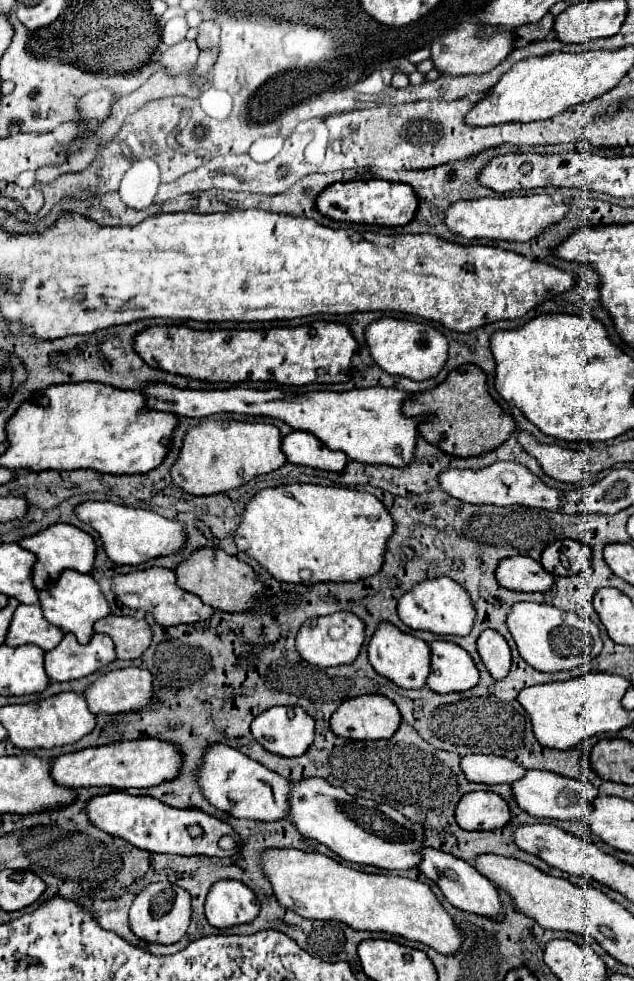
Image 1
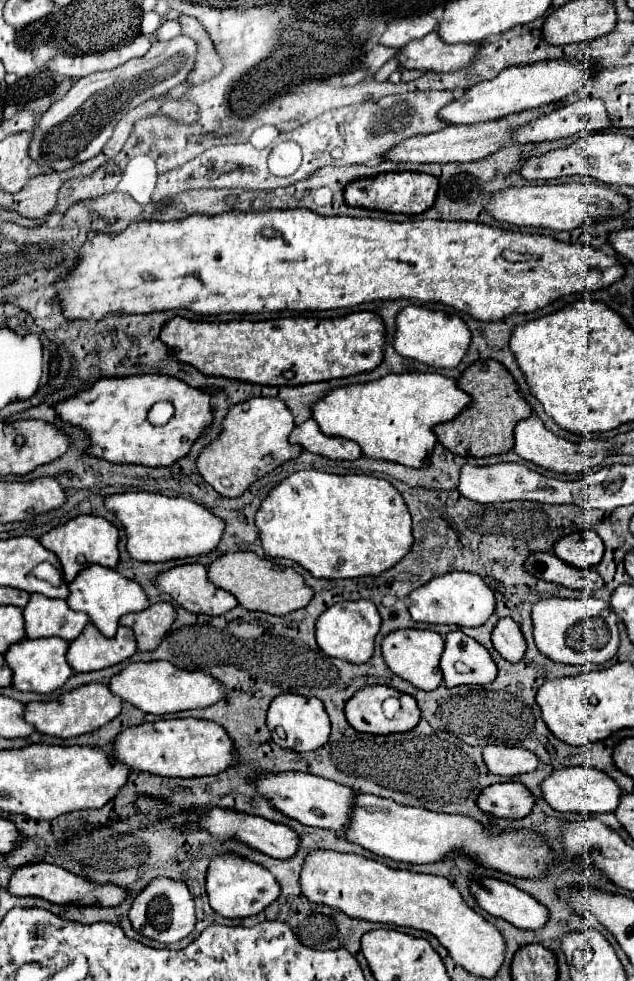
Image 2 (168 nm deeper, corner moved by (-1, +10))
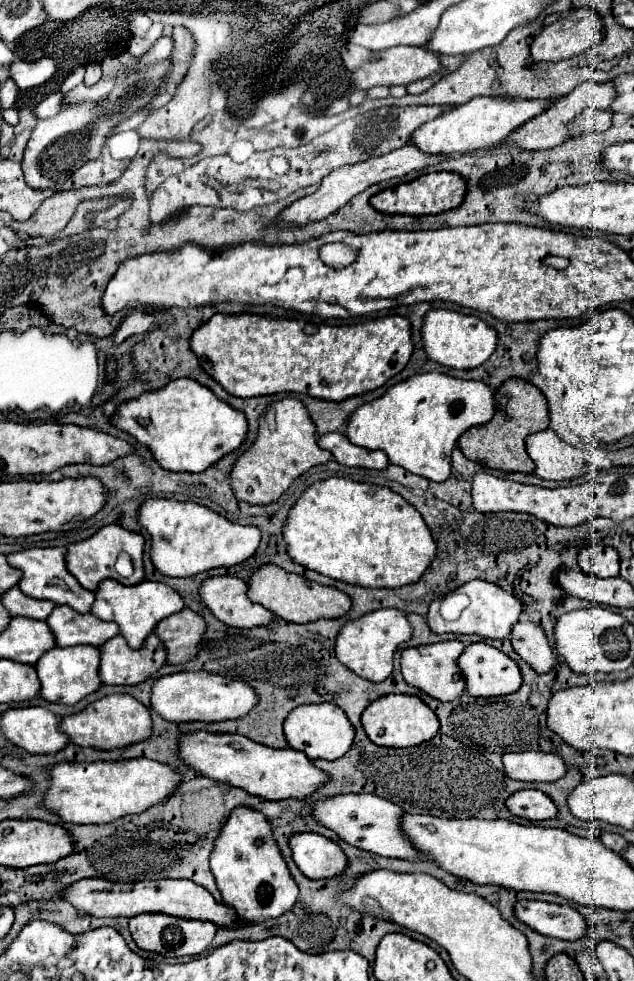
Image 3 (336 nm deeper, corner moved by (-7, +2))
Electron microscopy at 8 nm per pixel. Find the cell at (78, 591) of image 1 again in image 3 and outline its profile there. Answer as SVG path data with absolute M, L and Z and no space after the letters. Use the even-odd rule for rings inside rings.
M104 579L100 581L94 595L96 599L92 603L90 613L104 621L116 623L120 627L120 635L126 639L126 643L132 649L140 649L140 645L144 643L144 637L154 631L158 621L162 621L164 617L170 617L172 613L178 613L184 607L182 597L174 589L158 581L140 581L136 585L124 587L116 579Z

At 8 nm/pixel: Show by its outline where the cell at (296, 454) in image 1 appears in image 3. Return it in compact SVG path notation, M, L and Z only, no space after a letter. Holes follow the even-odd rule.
M326 433L318 437L318 447L332 453L332 459L346 467L366 467L366 469L384 469L388 459L380 451L368 451L364 447L352 445L342 433Z

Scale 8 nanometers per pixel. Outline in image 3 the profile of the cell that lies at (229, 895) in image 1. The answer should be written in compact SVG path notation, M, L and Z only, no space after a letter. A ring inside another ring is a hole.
M236 807L234 813L230 813L228 823L222 827L220 837L214 843L210 869L218 891L222 893L222 903L248 923L276 919L290 911L298 899L298 885L292 881L292 875L280 857L268 819L248 807ZM256 841L262 841L264 845L258 847Z

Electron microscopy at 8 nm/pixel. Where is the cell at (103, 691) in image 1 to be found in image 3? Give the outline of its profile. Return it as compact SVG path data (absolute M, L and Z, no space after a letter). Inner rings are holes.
M180 671L170 673L164 677L154 679L152 695L150 695L150 709L158 713L166 721L182 723L182 721L226 721L244 717L252 705L256 705L256 693L252 687L244 685L242 681L234 681L230 677L214 675L208 671Z

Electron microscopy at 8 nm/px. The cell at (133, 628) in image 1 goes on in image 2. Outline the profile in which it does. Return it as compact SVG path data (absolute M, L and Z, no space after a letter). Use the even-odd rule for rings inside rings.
M154 603L144 611L124 615L122 625L134 629L138 649L140 651L154 651L162 637L170 631L172 623L176 619L176 609L170 603Z

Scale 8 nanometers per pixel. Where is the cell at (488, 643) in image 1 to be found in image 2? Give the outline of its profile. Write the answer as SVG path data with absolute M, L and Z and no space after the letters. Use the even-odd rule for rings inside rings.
M510 617L498 621L492 631L492 643L496 651L510 663L518 663L526 653L526 639L520 631L520 625Z

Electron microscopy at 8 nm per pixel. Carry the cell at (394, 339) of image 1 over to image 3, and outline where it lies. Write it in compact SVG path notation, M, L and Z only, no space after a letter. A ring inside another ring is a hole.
M432 309L422 321L422 347L430 361L452 369L476 369L496 349L496 331L474 315Z

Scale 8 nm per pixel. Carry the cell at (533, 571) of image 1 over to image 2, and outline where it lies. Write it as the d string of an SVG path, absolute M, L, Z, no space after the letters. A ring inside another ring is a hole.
M532 553L524 563L524 569L538 579L552 581L568 589L596 591L604 587L604 579L594 569L572 567L550 553Z

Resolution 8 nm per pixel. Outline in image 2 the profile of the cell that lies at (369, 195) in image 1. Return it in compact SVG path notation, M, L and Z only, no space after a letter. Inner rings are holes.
M382 173L374 179L360 179L352 181L344 195L346 203L352 207L366 207L366 209L378 209L388 213L406 213L406 215L418 215L430 209L430 205L436 201L438 193L438 179L428 173Z

